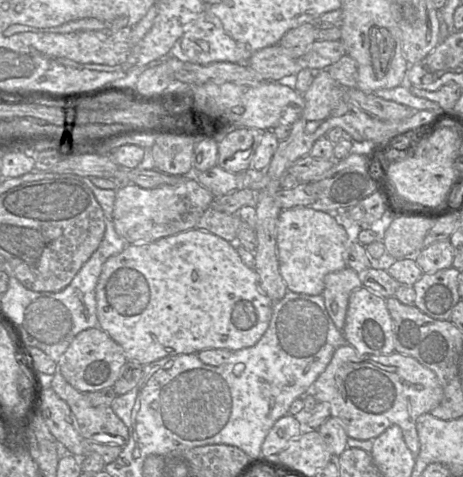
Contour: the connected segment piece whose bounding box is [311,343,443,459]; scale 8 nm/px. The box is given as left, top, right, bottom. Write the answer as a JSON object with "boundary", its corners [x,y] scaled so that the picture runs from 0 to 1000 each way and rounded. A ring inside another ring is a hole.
{"boundary":[[[752,719],[724,734],[672,824],[687,843],[713,849],[715,872],[737,885],[756,918],[808,920],[842,893],[860,891],[896,962],[907,945],[898,883],[907,870],[929,866],[957,834],[944,786],[896,751],[855,736],[832,744],[775,742]]]}

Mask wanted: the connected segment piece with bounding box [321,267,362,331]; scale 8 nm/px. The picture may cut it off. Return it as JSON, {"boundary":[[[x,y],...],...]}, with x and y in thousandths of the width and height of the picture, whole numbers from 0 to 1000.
{"boundary":[[[754,560],[702,579],[693,618],[728,690],[739,694],[743,686],[756,614],[780,600],[775,574]]]}

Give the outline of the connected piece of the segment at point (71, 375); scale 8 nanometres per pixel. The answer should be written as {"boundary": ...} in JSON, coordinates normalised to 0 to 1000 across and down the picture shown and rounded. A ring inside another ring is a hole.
{"boundary":[[[216,686],[173,696],[125,757],[125,778],[143,799],[177,824],[244,811],[276,753],[263,727]]]}

